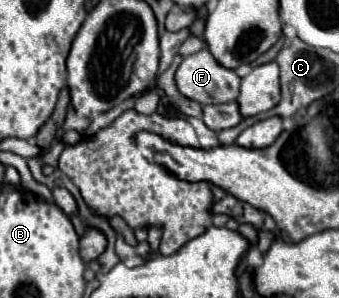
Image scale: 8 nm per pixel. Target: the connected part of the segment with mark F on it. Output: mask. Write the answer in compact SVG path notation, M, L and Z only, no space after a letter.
M208 48L182 60L176 72L176 84L186 98L202 106L236 100L240 92L240 76L216 62Z

